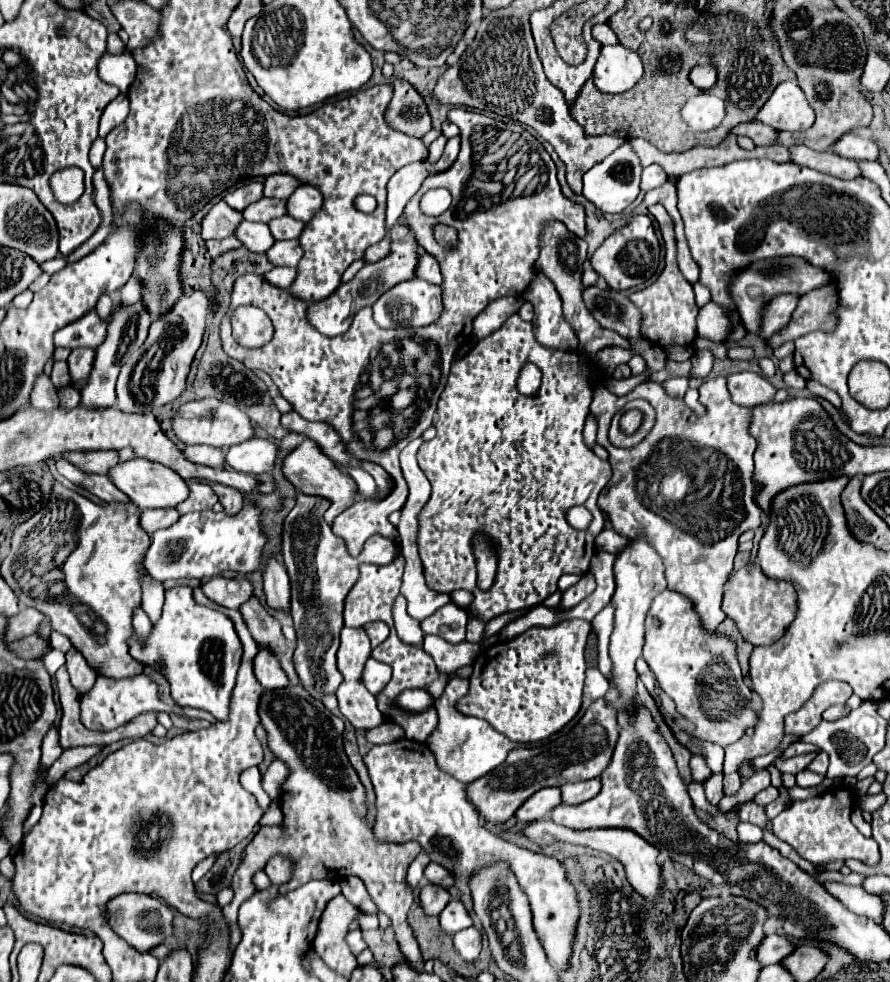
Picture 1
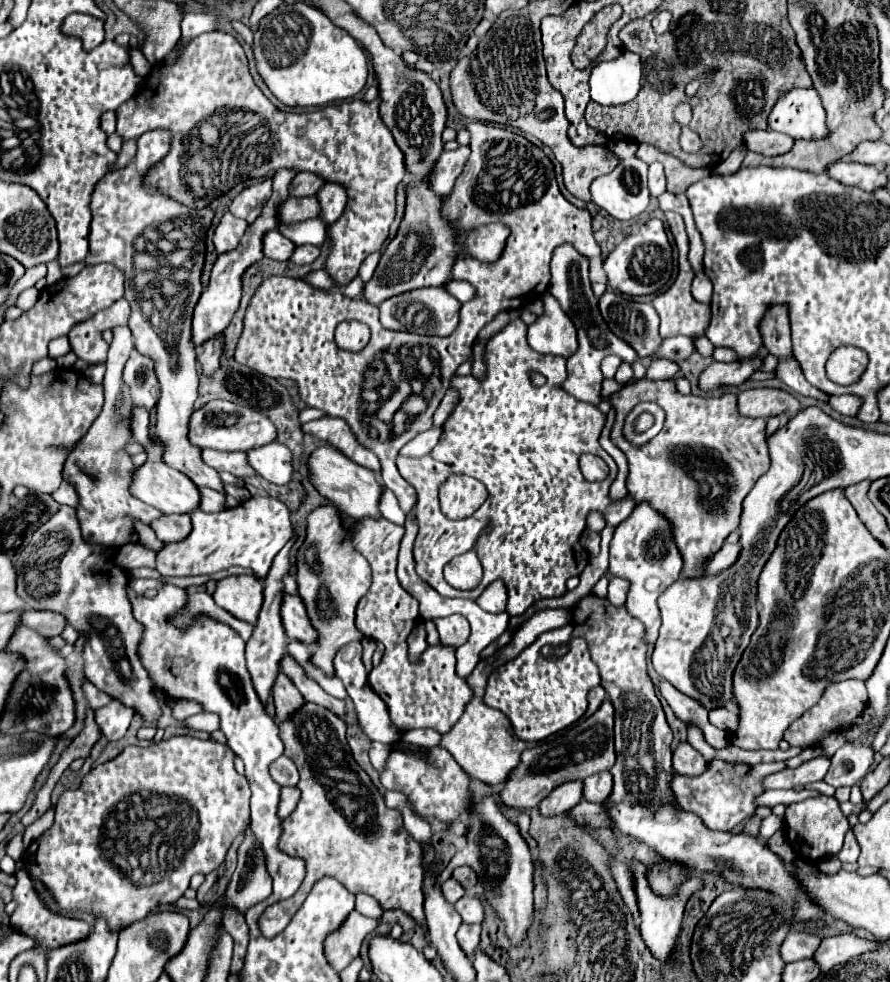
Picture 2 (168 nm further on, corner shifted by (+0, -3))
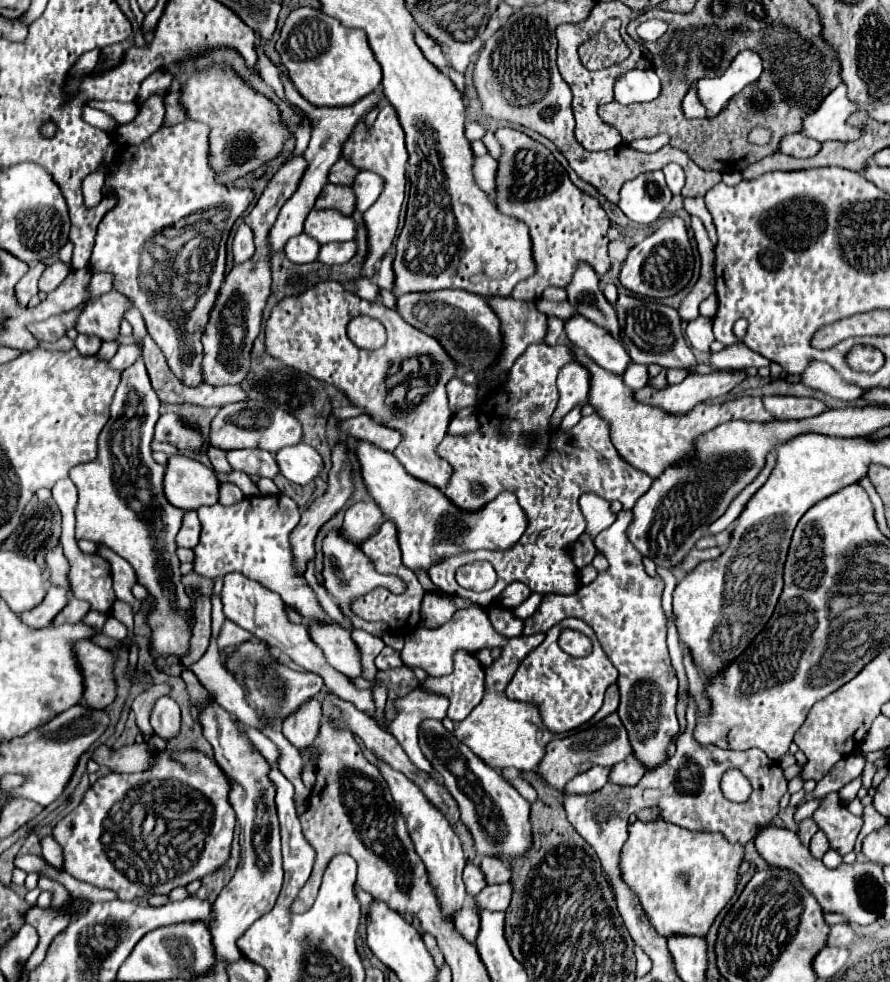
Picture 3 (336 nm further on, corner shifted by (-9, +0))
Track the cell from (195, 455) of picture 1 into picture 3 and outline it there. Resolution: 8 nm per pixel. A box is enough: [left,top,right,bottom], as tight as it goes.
[227,449,279,479]

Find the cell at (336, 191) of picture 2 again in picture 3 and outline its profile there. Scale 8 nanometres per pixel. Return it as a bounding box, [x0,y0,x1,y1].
[353,171,383,211]

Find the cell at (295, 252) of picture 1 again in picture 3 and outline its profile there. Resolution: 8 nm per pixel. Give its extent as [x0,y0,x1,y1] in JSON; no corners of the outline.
[319,241,357,265]

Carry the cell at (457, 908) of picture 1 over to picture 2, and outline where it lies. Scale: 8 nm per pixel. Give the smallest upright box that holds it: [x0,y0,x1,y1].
[454,896,484,924]

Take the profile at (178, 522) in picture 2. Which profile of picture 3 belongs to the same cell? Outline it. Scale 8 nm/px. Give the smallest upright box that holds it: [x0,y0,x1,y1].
[177,511,201,549]

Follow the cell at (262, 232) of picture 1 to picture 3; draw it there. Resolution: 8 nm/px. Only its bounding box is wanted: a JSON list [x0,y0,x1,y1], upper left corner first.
[285,233,321,263]

